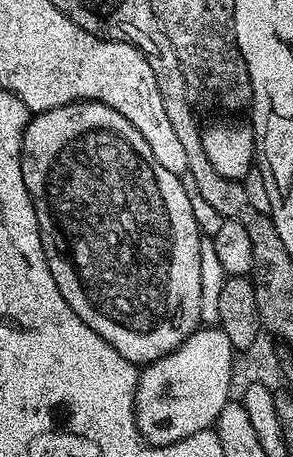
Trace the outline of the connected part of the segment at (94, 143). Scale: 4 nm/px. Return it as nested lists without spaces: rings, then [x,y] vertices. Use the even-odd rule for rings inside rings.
[[[77,100],[71,104],[60,106],[56,110],[39,112],[31,115],[24,130],[22,139],[22,173],[24,186],[28,186],[28,194],[32,198],[32,206],[36,210],[36,222],[40,226],[40,242],[44,246],[44,254],[48,266],[52,270],[52,278],[56,278],[56,286],[60,286],[60,294],[64,294],[64,302],[76,310],[76,314],[104,342],[124,354],[128,362],[145,366],[154,360],[164,358],[172,350],[176,350],[200,326],[200,242],[204,239],[199,231],[196,218],[193,217],[192,205],[181,186],[181,178],[172,174],[172,170],[164,170],[160,162],[152,155],[148,142],[144,142],[144,134],[124,118],[124,114],[116,114],[110,106],[104,106],[95,100]]]

